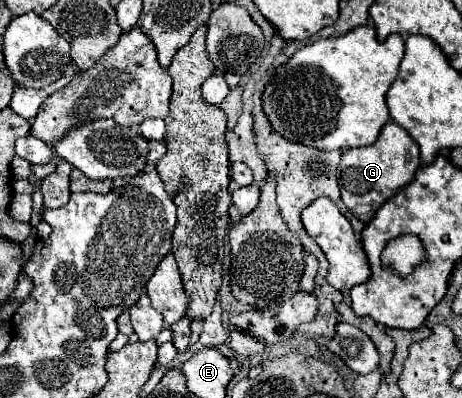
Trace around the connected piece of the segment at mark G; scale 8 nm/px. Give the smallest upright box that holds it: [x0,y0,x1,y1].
[339,122,421,224]

